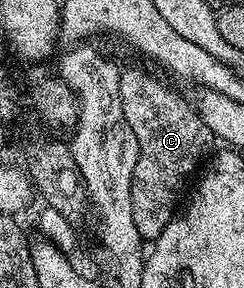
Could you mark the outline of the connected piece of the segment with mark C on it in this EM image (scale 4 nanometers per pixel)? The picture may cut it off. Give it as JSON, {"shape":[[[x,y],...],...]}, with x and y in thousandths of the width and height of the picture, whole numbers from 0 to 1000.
{"shape":[[[561,233],[496,247],[488,337],[504,351],[504,406],[520,406],[520,434],[537,434],[537,462],[553,462],[553,490],[570,503],[553,601],[537,615],[537,726],[553,795],[570,795],[582,833],[639,837],[717,757],[725,688],[775,604],[824,563],[824,576],[844,563],[861,535],[857,507],[877,507],[881,486],[865,448],[832,434],[820,399],[779,361],[770,372],[635,264]]]}

